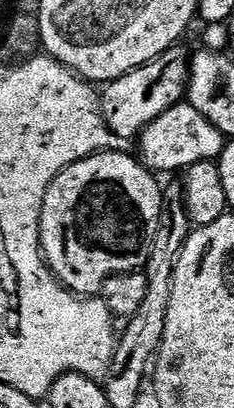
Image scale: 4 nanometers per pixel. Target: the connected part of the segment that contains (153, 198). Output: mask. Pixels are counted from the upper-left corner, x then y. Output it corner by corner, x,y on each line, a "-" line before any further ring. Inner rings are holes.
103,150
90,158
71,164
47,188
41,213
41,253
65,289
82,296
97,296
101,285
111,276
144,271
151,256
151,244
155,244
155,232
159,228
163,186
158,175
143,165
129,152

